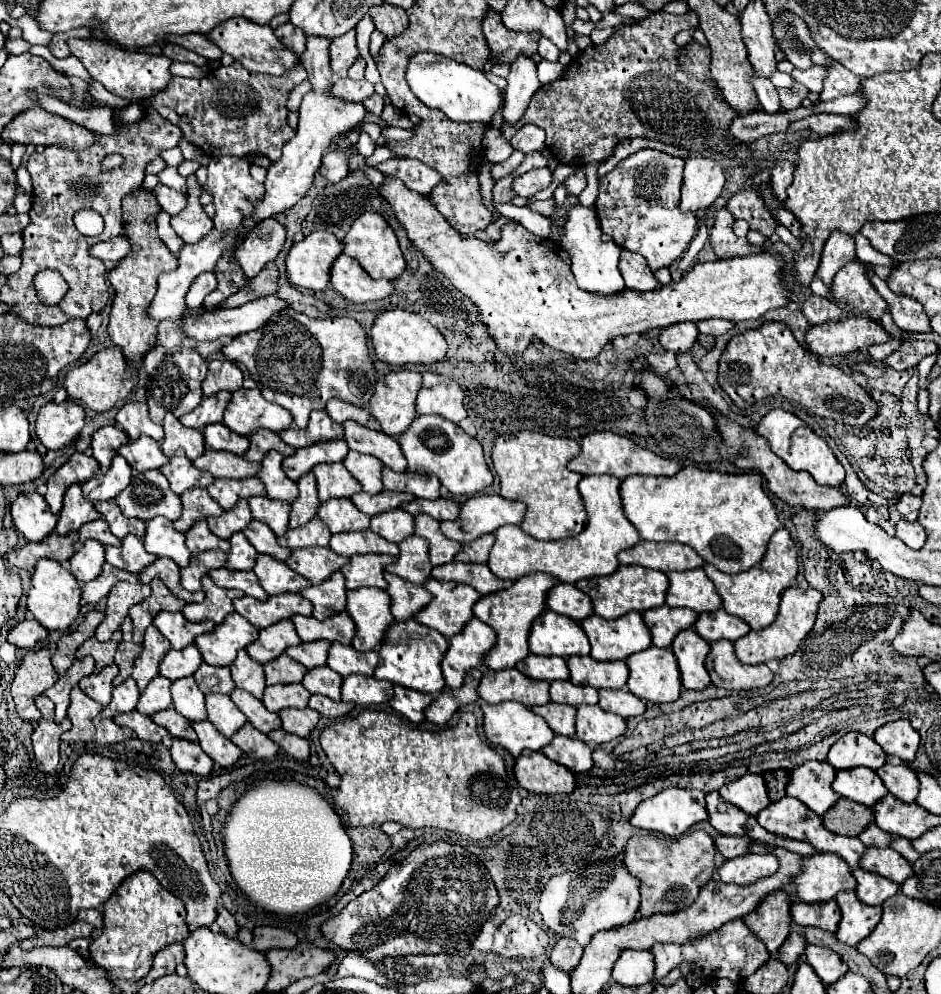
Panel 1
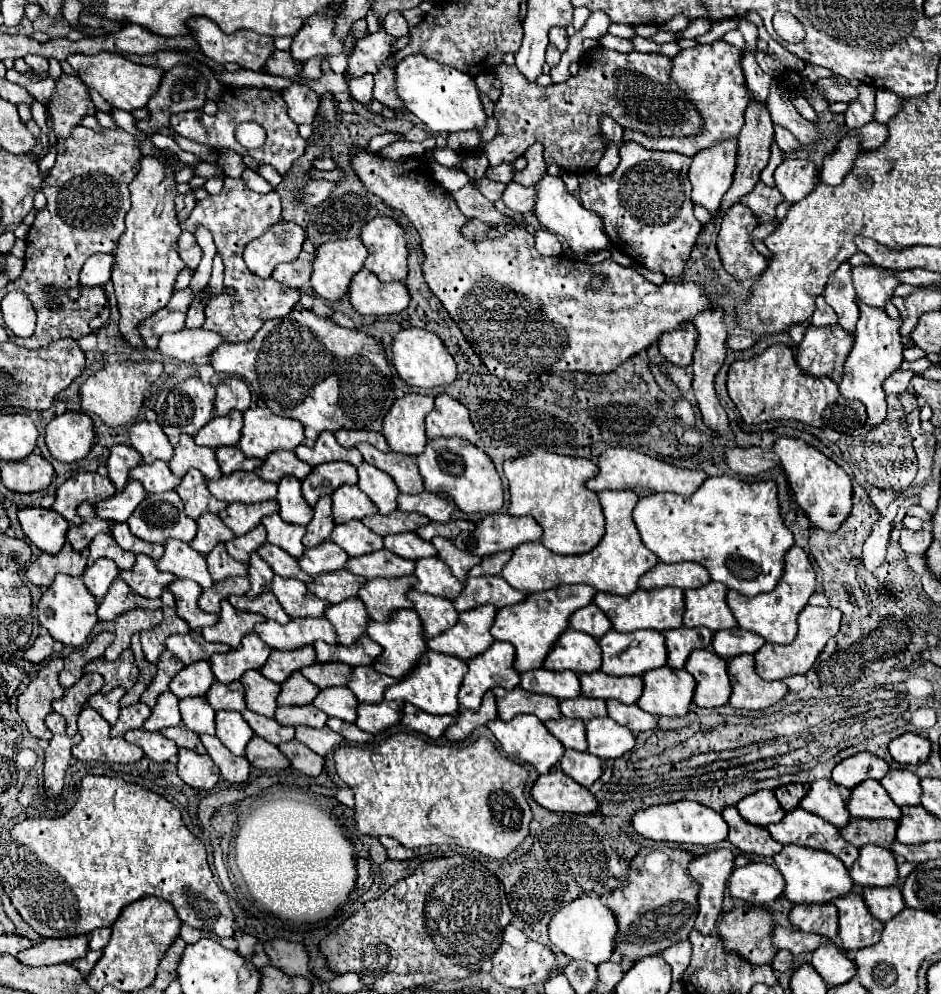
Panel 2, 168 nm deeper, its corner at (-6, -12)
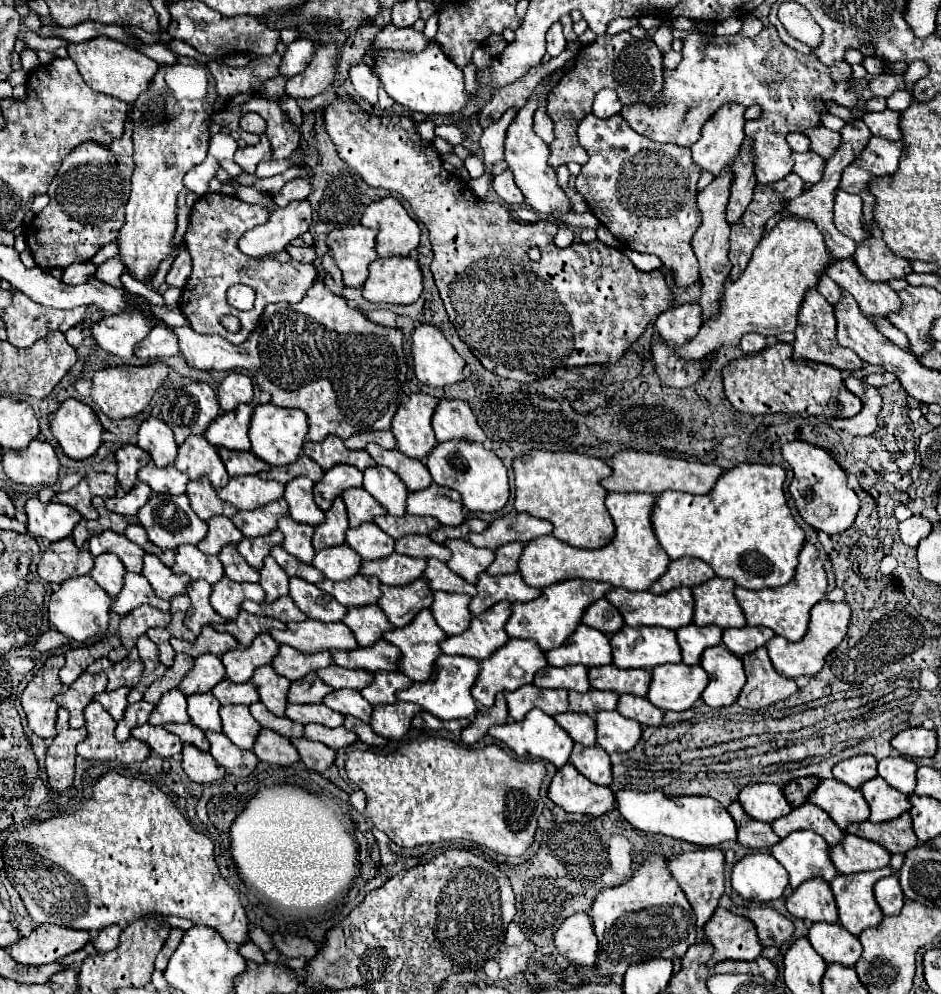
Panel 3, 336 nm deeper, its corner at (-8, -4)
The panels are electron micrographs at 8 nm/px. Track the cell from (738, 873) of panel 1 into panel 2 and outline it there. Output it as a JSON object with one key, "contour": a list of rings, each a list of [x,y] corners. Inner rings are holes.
{"contour":[[[748,863],[732,871],[728,881],[730,895],[756,907],[774,903],[784,891],[784,877],[768,863]]]}

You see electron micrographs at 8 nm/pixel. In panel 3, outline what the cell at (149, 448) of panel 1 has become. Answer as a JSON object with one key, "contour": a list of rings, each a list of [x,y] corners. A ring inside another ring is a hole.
{"contour":[[[148,463],[138,471],[138,479],[148,483],[152,491],[156,493],[168,493],[168,495],[180,495],[186,491],[188,475],[180,473],[176,467],[154,467],[154,463]]]}

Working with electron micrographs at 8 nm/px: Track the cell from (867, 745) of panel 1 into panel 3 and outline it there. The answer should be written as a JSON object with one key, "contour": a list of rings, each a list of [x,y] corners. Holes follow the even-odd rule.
{"contour":[[[858,755],[858,757],[850,757],[850,759],[834,765],[832,773],[838,781],[842,781],[854,789],[860,789],[868,779],[874,779],[878,775],[876,765],[878,765],[876,757]]]}

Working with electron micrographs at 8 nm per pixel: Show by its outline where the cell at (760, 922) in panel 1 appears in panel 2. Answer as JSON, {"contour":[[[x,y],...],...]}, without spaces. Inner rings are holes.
{"contour":[[[734,907],[718,921],[724,951],[738,953],[752,965],[772,963],[778,949],[772,947],[772,915],[766,909]]]}

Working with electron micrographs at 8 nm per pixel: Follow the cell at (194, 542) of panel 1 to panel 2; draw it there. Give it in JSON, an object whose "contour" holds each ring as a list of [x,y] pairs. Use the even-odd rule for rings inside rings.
{"contour":[[[224,543],[216,545],[214,551],[206,557],[206,561],[208,561],[208,571],[210,571],[210,575],[212,575],[214,581],[226,581],[226,579],[236,577],[236,575],[246,577],[246,573],[248,573],[248,567],[246,567],[246,565],[236,563],[236,561],[228,555]]]}

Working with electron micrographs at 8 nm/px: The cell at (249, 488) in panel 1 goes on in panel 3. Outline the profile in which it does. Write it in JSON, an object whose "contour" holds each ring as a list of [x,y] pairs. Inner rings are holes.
{"contour":[[[284,497],[268,503],[266,507],[258,507],[254,511],[238,511],[232,517],[232,523],[246,535],[246,537],[260,537],[276,529],[278,517],[286,515],[288,503]]]}

